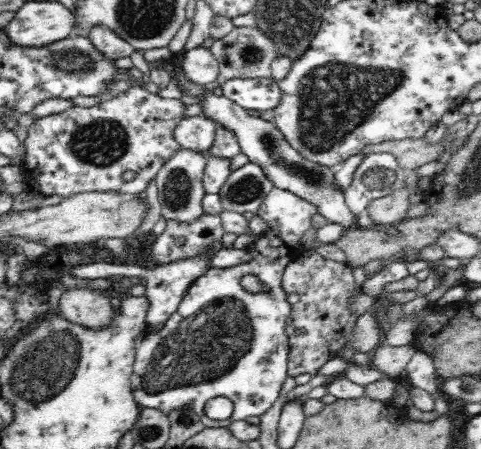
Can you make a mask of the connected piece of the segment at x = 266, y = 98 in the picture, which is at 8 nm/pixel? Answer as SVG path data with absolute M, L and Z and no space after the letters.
M232 78L222 82L222 95L246 110L276 108L282 100L278 82L268 78Z

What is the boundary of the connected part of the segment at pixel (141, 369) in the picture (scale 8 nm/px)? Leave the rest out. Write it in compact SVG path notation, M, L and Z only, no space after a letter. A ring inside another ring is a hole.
M272 187L262 199L253 215L266 224L266 230L255 237L246 248L250 256L246 262L240 262L227 268L208 267L188 287L178 310L168 318L162 328L147 331L136 346L136 362L133 364L133 397L141 408L164 411L166 414L174 409L190 405L196 412L204 412L206 402L223 396L232 401L232 414L224 420L212 420L206 414L198 414L205 428L223 428L238 420L250 416L266 414L282 392L282 386L288 378L288 356L290 343L286 335L286 320L291 314L291 305L286 301L288 295L281 287L286 266L300 258L306 251L302 238L311 228L311 216L316 209L309 202L298 198L291 192ZM246 274L256 276L265 289L250 292L240 281Z

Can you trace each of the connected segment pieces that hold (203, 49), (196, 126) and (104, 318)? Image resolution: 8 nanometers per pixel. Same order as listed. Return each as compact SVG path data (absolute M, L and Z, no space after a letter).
M200 45L199 47L186 52L182 59L184 73L189 80L202 84L203 86L208 83L213 83L219 79L219 62L210 50L210 47Z
M201 114L182 117L174 127L173 137L182 148L206 155L213 145L216 129L217 124Z
M88 287L66 289L58 306L70 322L94 328L107 325L113 313L108 295Z

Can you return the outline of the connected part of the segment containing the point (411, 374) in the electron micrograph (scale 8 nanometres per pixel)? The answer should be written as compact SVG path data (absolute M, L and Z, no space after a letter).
M415 352L405 372L411 380L411 386L425 390L433 398L433 409L443 414L447 409L447 402L441 392L432 359L427 354Z

